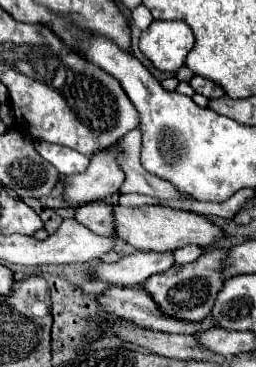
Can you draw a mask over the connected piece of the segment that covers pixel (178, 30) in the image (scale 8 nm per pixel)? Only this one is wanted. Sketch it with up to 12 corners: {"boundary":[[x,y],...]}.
{"boundary":[[153,20],[141,52],[161,72],[177,72],[193,48],[183,20]]}

